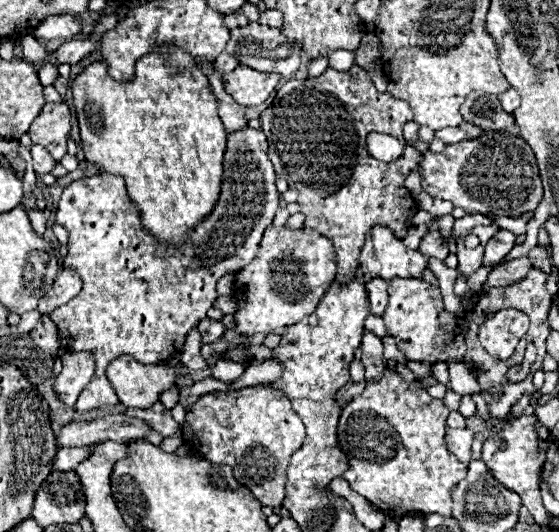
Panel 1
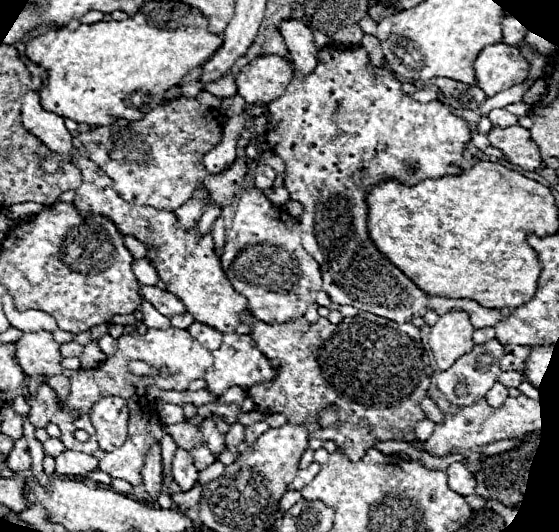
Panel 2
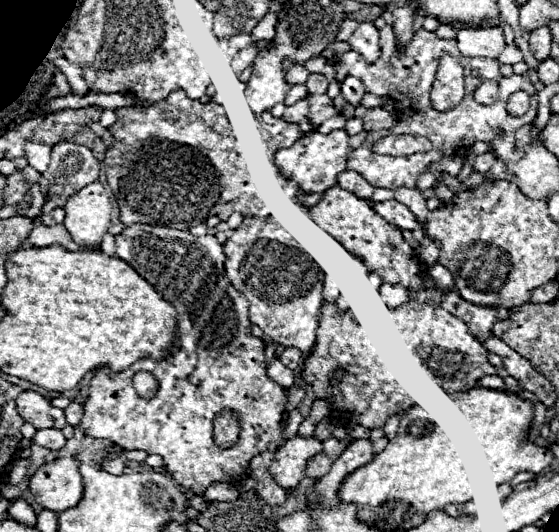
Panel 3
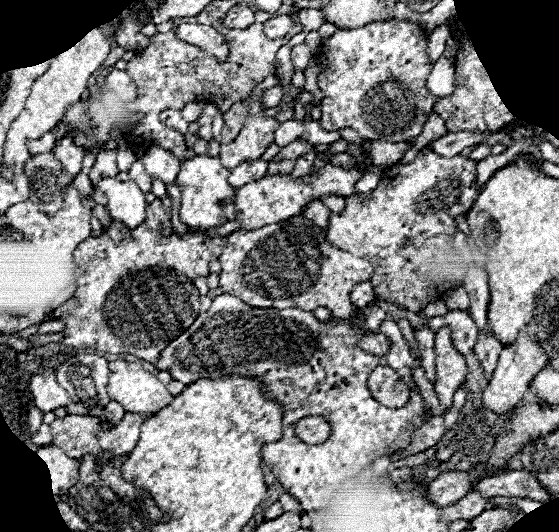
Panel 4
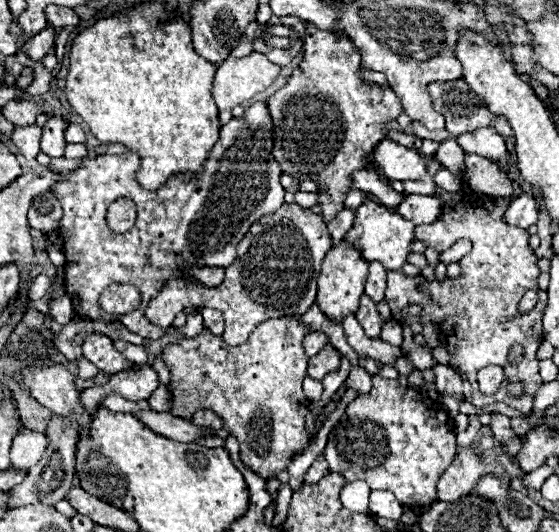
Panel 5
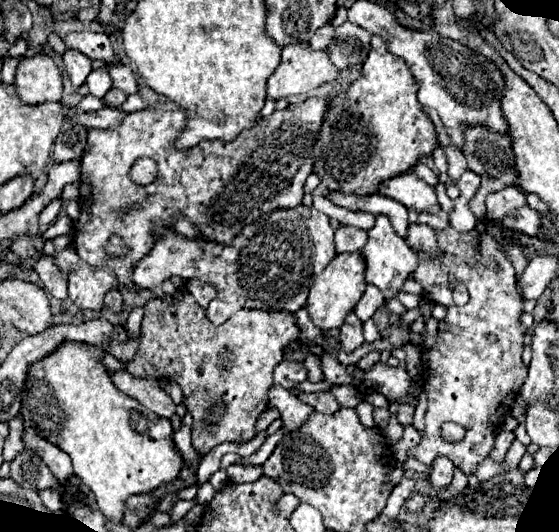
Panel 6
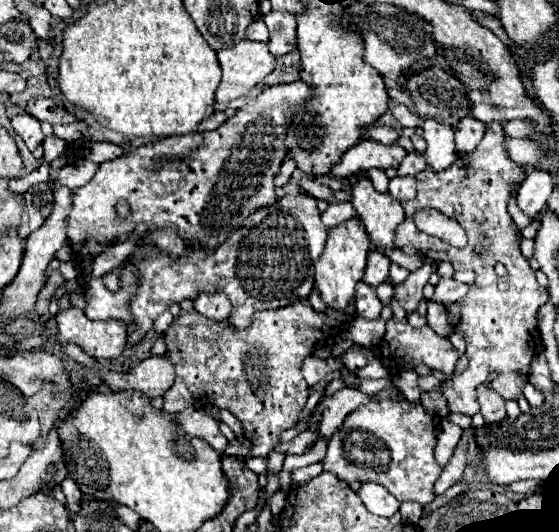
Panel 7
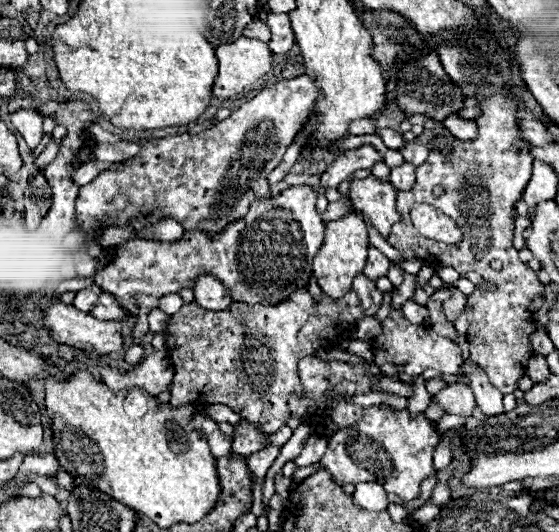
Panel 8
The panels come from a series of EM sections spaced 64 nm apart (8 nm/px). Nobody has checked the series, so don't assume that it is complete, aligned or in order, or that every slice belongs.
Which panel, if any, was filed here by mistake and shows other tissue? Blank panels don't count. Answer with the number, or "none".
none

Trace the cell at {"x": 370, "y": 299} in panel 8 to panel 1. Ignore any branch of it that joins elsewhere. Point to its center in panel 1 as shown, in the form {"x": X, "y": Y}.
{"x": 373, "y": 350}

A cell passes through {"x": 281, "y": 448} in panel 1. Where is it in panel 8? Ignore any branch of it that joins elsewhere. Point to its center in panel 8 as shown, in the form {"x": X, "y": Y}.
{"x": 247, "y": 358}

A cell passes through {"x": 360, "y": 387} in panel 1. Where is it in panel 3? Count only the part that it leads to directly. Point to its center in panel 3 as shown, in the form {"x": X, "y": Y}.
{"x": 440, "y": 274}

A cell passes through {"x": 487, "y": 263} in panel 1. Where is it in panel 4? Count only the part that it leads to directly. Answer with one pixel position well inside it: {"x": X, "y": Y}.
{"x": 124, "y": 84}

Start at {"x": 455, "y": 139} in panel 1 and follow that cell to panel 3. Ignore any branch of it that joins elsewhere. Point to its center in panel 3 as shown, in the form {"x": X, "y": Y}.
{"x": 245, "y": 59}

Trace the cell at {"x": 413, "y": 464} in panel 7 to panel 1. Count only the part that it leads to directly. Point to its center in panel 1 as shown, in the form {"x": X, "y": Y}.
{"x": 395, "y": 434}

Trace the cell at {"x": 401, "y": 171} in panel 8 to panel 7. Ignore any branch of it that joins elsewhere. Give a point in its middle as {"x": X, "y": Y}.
{"x": 403, "y": 189}

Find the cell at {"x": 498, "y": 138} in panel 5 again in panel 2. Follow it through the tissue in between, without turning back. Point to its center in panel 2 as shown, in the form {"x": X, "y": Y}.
{"x": 289, "y": 498}

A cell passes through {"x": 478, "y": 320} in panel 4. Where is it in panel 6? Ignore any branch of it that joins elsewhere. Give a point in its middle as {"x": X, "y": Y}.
{"x": 146, "y": 392}

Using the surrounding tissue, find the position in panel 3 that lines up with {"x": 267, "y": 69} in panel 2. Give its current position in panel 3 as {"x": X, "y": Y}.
{"x": 300, "y": 465}

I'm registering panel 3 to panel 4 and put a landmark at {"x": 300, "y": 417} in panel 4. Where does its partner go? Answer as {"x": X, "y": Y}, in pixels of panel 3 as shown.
{"x": 151, "y": 371}

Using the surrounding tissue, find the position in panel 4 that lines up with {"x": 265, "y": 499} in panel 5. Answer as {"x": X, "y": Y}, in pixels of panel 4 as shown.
{"x": 488, "y": 162}

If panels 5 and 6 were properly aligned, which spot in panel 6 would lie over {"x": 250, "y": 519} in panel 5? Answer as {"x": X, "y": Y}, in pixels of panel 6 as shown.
{"x": 177, "y": 499}

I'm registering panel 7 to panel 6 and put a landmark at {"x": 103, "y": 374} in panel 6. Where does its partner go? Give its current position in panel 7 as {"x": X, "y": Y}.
{"x": 142, "y": 421}

